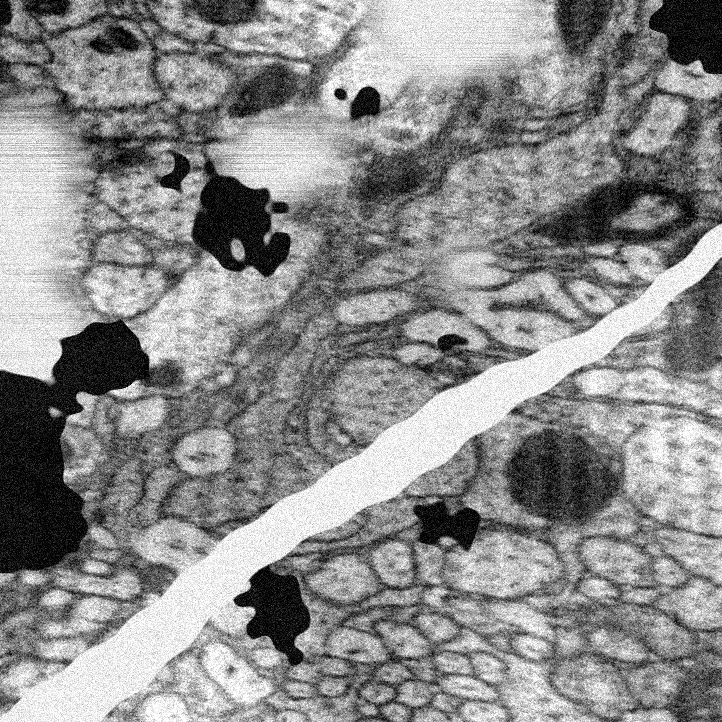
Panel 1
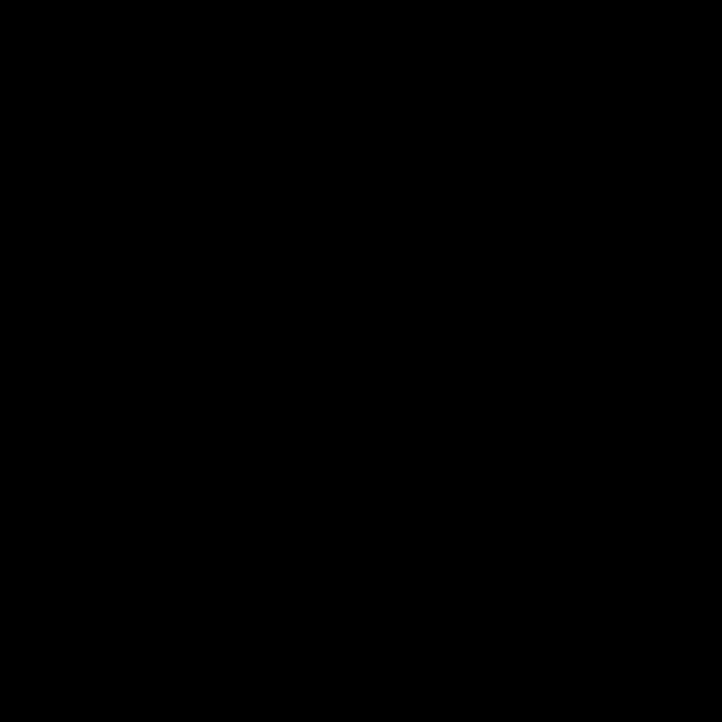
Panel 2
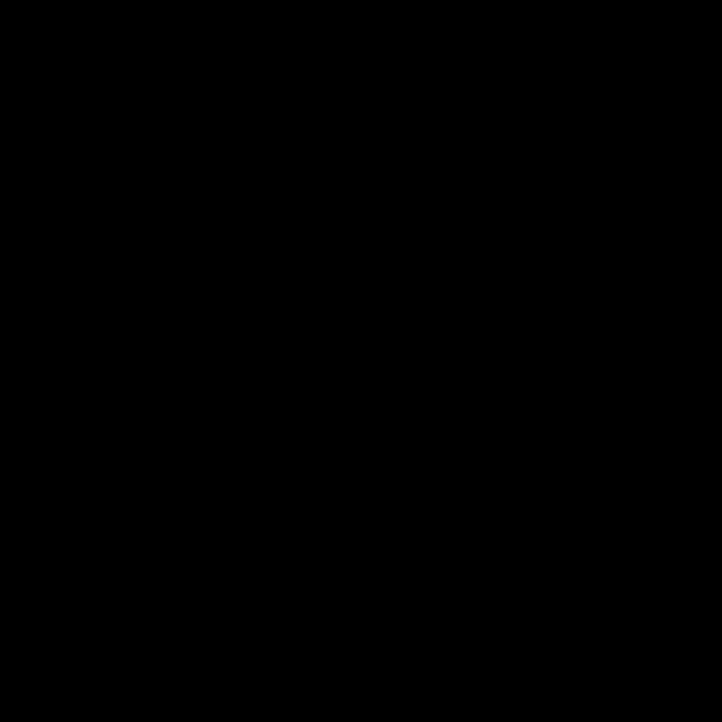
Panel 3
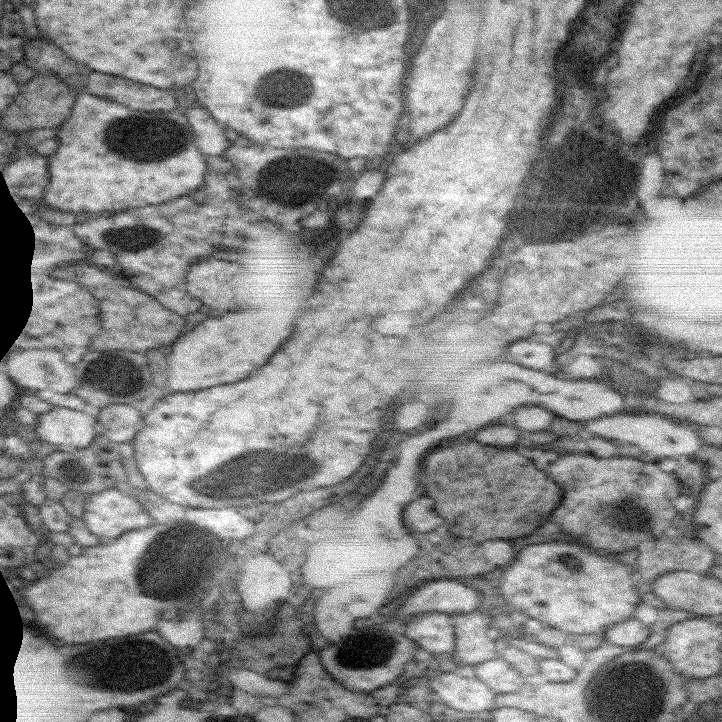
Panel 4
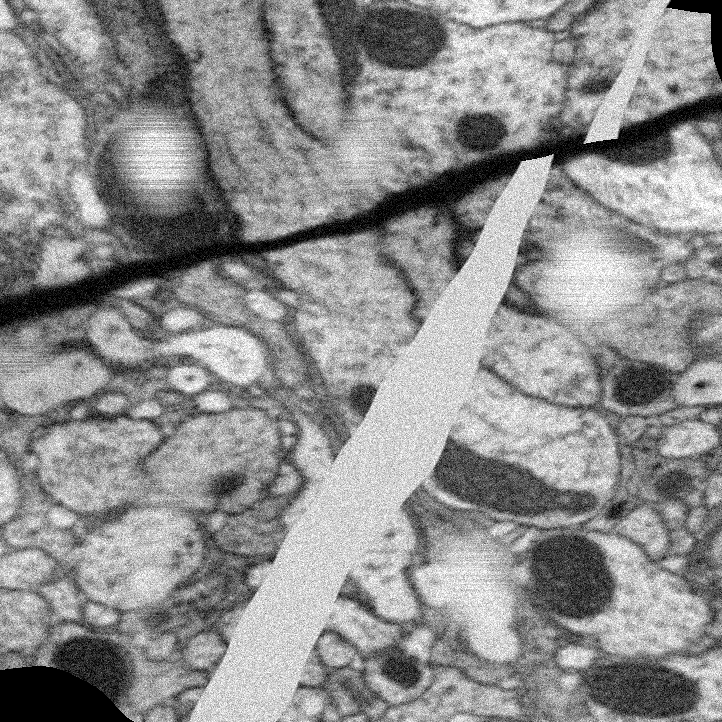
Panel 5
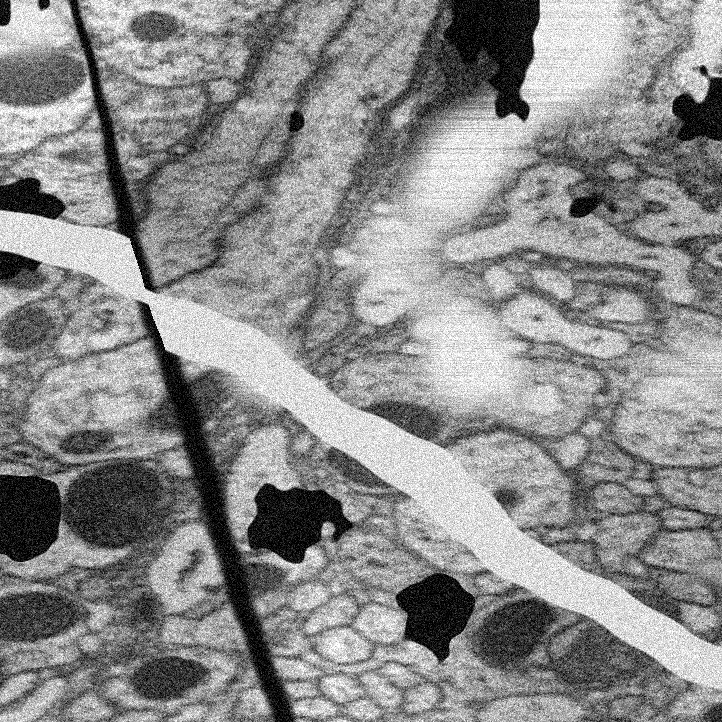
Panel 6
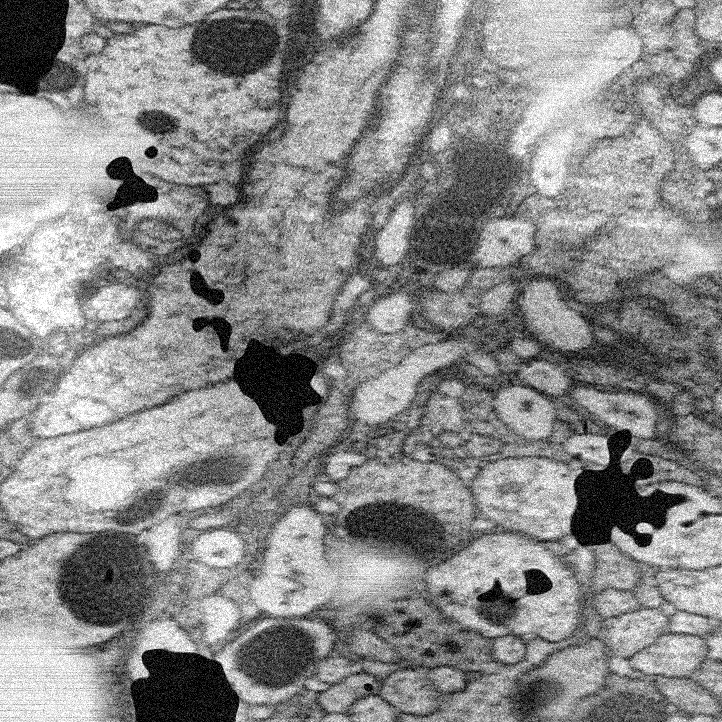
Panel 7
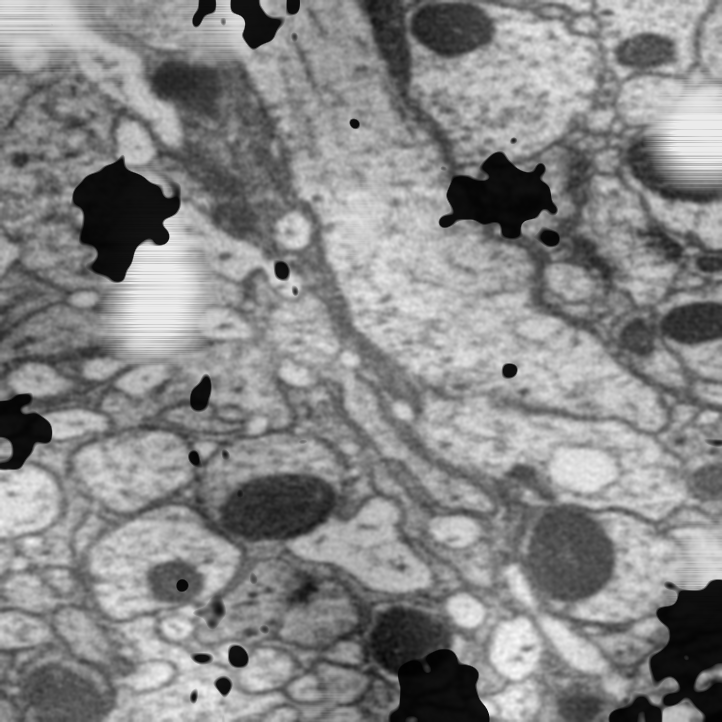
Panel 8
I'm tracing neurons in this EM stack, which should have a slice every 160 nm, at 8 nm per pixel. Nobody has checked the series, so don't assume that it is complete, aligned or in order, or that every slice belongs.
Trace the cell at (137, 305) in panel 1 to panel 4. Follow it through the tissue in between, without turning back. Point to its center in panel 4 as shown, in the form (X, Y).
(221, 350)

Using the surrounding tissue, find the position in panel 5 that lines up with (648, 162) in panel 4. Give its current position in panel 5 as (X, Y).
(85, 159)

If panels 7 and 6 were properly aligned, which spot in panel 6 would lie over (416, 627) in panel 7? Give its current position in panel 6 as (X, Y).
(392, 561)

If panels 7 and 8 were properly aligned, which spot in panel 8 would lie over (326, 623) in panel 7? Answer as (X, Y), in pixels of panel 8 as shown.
(353, 600)

